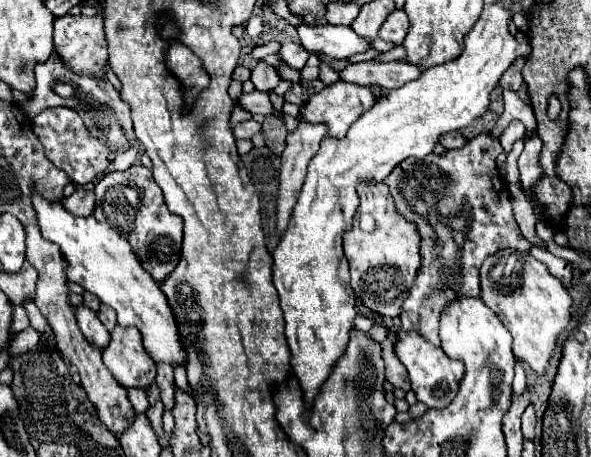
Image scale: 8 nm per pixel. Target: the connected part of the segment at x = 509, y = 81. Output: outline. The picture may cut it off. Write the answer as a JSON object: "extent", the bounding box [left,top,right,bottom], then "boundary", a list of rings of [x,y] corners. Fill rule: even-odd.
{"extent":[498,60,524,92],"boundary":[[[514,60],[512,66],[510,66],[510,68],[504,72],[504,76],[500,78],[498,86],[500,86],[502,90],[514,90],[514,92],[518,92],[520,84],[524,82],[524,80],[522,80],[522,74],[520,74],[522,66],[524,66],[524,60]]]}

